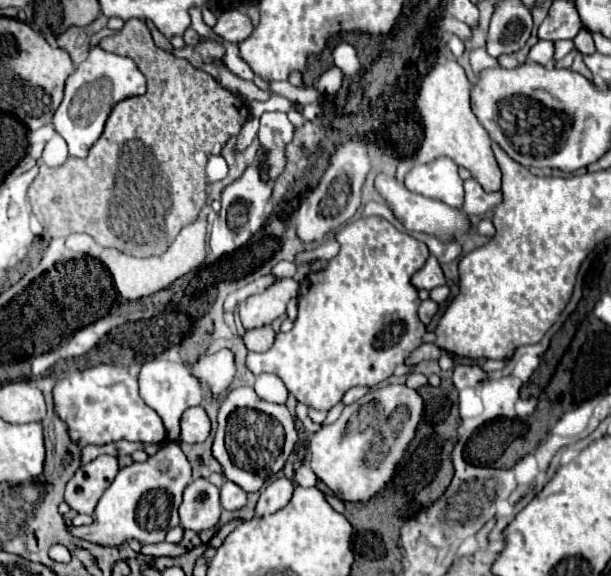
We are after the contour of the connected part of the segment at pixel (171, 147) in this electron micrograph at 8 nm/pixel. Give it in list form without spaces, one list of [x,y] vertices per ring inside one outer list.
[[[139,19],[127,21],[117,35],[101,39],[99,47],[117,55],[131,57],[141,69],[141,73],[147,77],[147,93],[143,97],[125,99],[113,109],[113,113],[107,119],[103,135],[91,147],[85,159],[69,159],[65,165],[57,169],[41,165],[39,177],[29,187],[29,201],[33,205],[35,217],[51,235],[67,237],[71,233],[87,233],[101,247],[115,247],[125,255],[133,257],[161,255],[175,241],[177,233],[197,219],[201,207],[205,205],[207,161],[211,155],[221,153],[229,137],[239,135],[243,123],[249,119],[247,103],[235,97],[225,87],[221,87],[209,73],[195,69],[187,59],[177,59],[173,53],[159,49],[153,43],[147,25]]]

